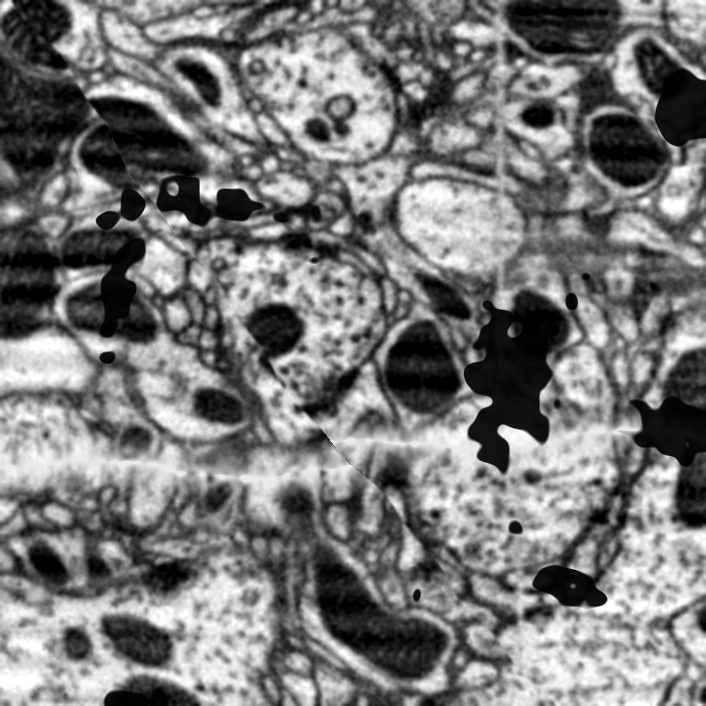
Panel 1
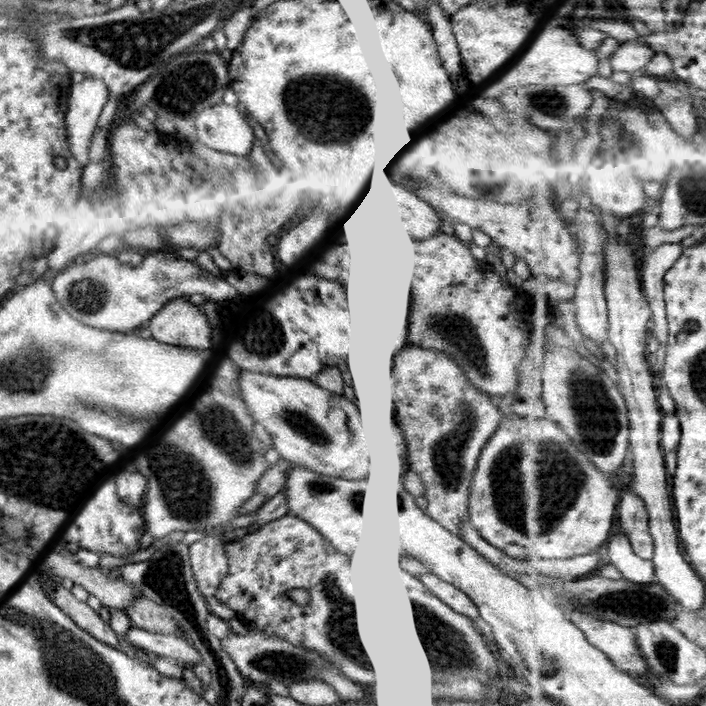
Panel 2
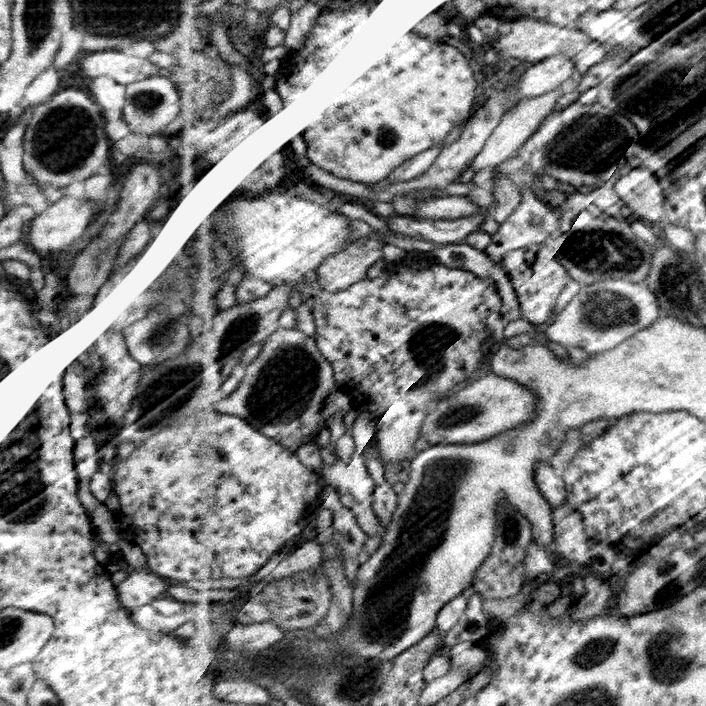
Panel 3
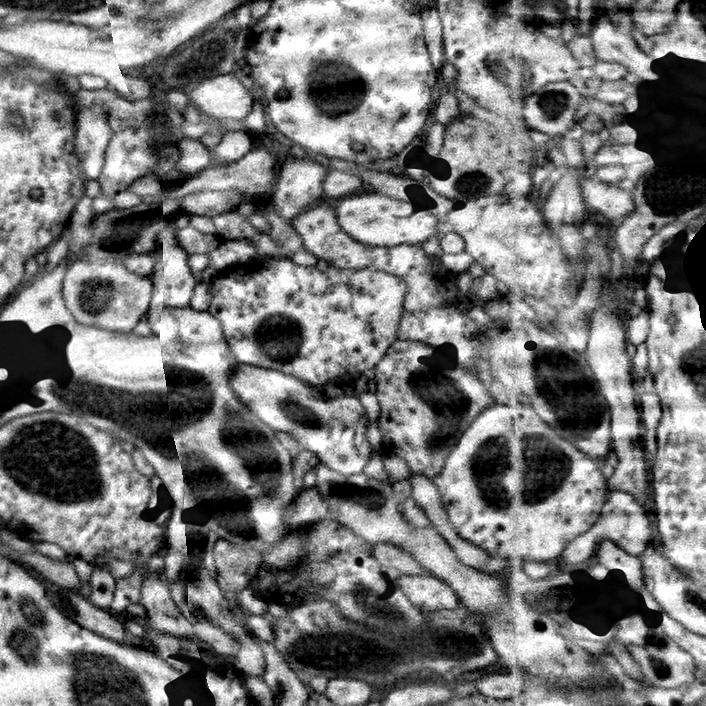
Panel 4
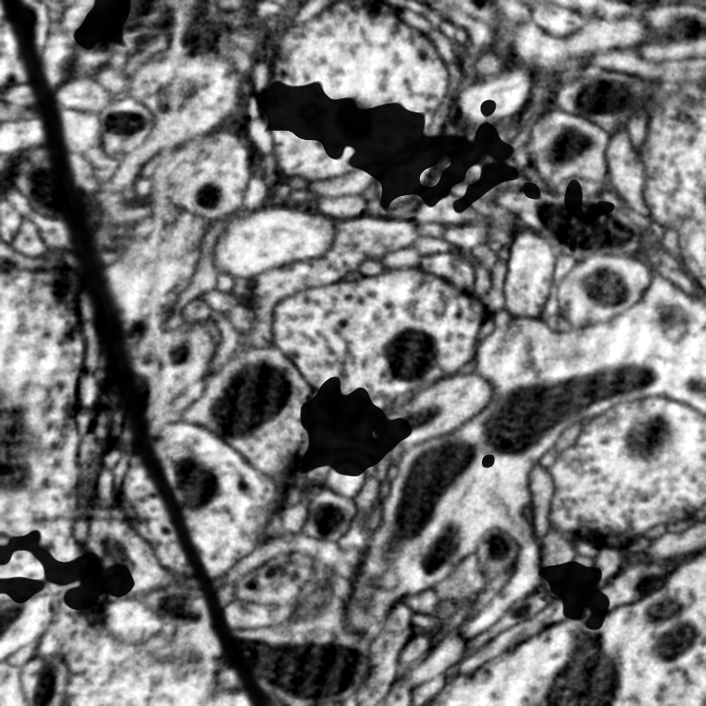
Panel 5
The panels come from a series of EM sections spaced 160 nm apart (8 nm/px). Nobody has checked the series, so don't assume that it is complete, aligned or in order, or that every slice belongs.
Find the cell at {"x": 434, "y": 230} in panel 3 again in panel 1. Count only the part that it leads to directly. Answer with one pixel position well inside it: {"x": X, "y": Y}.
{"x": 122, "y": 128}

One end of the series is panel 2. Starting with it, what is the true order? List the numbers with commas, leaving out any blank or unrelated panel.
2, 4, 5, 3, 1

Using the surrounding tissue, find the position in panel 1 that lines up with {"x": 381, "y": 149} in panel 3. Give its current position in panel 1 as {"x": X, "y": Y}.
{"x": 327, "y": 133}

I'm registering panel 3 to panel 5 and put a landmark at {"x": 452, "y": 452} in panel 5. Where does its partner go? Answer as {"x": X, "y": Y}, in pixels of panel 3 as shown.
{"x": 462, "y": 462}

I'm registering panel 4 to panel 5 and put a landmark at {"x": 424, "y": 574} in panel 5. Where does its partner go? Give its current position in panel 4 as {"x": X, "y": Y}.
{"x": 260, "y": 554}

